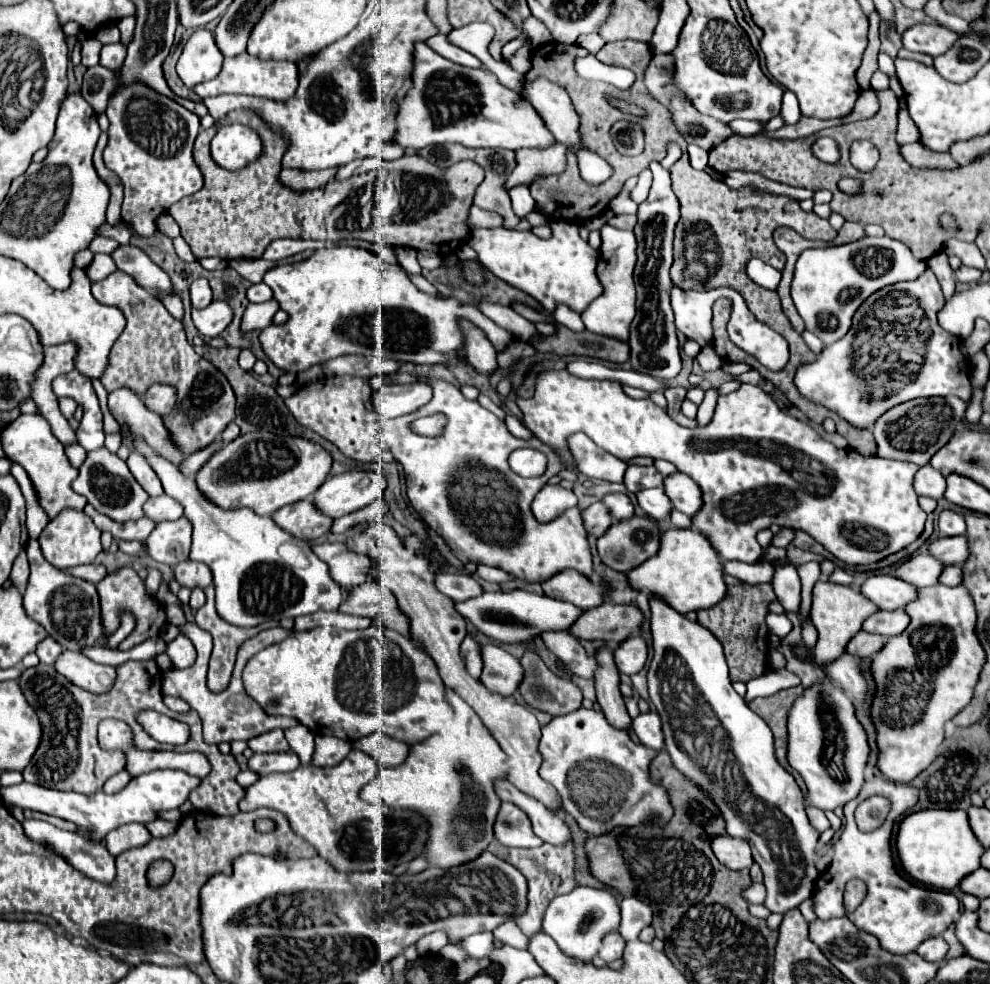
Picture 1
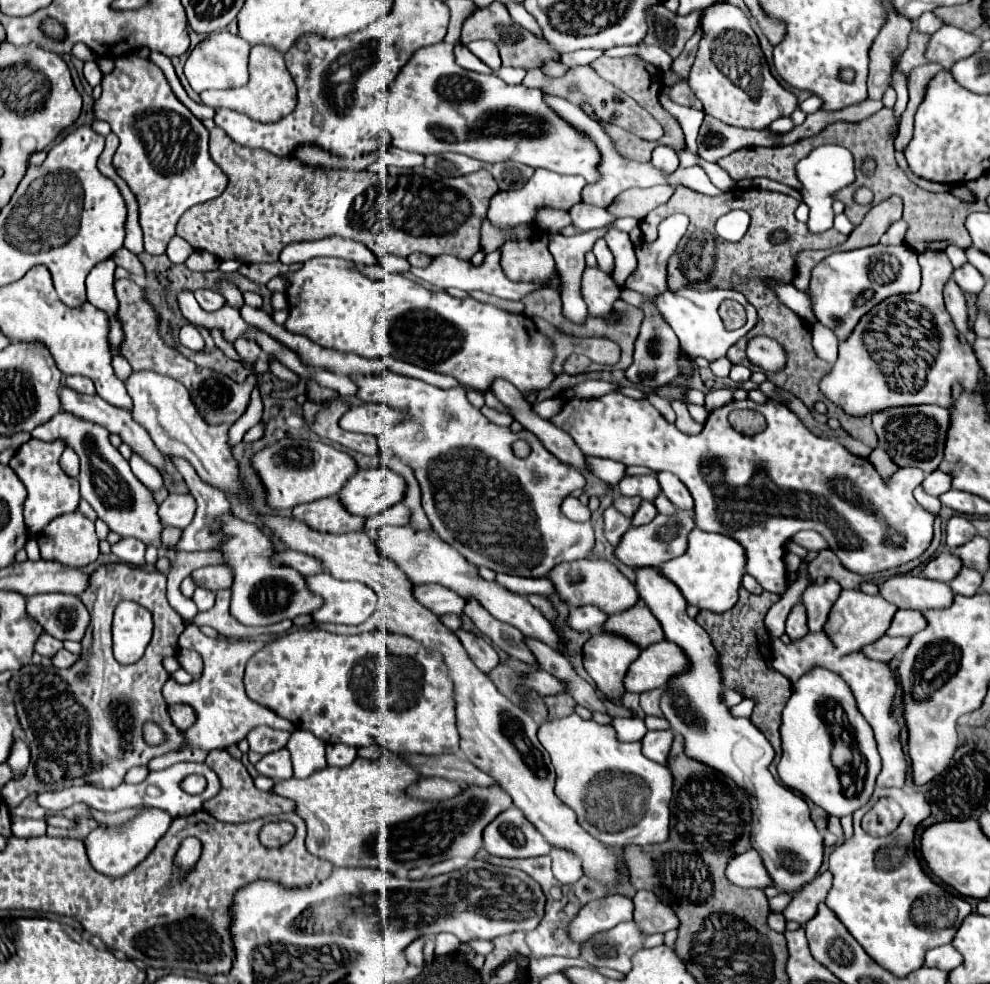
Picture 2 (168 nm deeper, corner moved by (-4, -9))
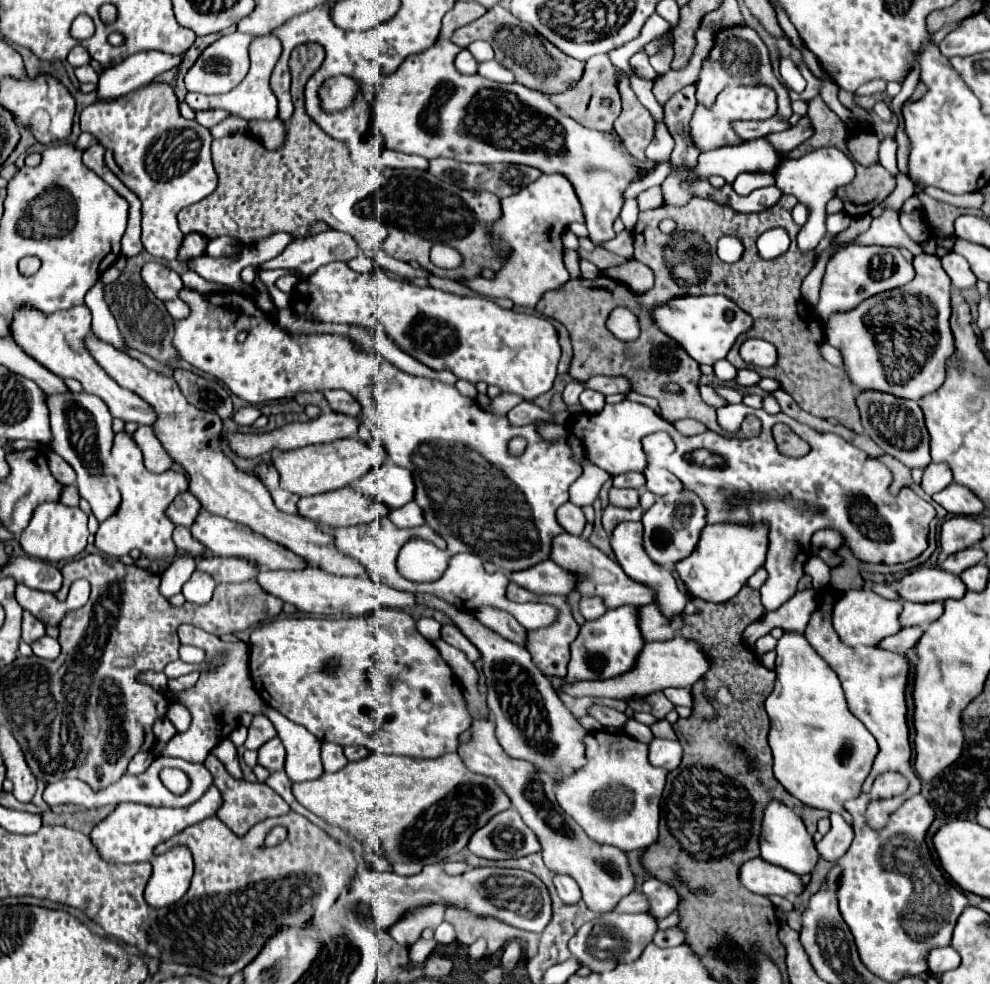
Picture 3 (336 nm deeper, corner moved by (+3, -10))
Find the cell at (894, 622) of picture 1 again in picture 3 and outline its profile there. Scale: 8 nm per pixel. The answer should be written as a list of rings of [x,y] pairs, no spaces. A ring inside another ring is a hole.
[[[906,602],[898,620],[902,628],[910,628],[910,626],[926,628],[930,622],[938,620],[940,616],[942,616],[942,602],[932,602],[932,604]]]

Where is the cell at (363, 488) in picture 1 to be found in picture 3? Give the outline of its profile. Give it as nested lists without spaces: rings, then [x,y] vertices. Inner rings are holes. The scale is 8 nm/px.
[[[380,464],[368,470],[352,488],[366,498],[386,504],[390,510],[400,508],[414,498],[414,482],[410,472],[396,464]]]

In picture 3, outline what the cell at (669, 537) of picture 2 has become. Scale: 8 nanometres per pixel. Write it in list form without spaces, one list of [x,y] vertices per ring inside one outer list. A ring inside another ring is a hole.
[[[682,490],[680,494],[660,496],[656,504],[650,510],[646,510],[642,516],[642,524],[644,524],[642,546],[646,554],[662,566],[672,566],[682,558],[690,556],[690,552],[698,542],[700,530],[706,526],[704,516],[706,516],[706,510],[700,498],[694,498],[694,494],[690,494],[688,490]],[[686,500],[694,500],[694,502],[686,502]]]

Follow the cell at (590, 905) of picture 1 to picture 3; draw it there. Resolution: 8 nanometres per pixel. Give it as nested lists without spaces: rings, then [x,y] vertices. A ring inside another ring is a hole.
[[[634,890],[632,894],[624,896],[618,906],[614,908],[616,914],[638,914],[638,912],[646,912],[646,898],[642,898],[642,894],[638,890]]]

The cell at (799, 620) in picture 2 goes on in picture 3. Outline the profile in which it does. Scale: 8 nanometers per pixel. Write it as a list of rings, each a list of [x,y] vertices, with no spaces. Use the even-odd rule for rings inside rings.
[[[784,632],[776,652],[776,688],[764,702],[770,716],[768,742],[774,754],[774,776],[806,806],[838,812],[852,825],[844,802],[862,794],[862,782],[876,756],[876,740],[850,714],[838,676],[812,650],[804,634]]]

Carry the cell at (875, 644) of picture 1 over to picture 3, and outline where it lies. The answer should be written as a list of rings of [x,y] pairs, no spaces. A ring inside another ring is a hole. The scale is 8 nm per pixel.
[[[914,626],[914,628],[902,628],[898,634],[892,634],[892,636],[884,638],[878,646],[882,650],[904,654],[906,650],[914,648],[914,644],[918,642],[920,636],[922,636],[922,628],[918,628],[918,626]]]

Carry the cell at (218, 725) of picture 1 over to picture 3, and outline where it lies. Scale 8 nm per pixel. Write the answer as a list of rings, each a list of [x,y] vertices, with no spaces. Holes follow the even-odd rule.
[[[182,624],[178,628],[178,636],[180,636],[180,644],[188,644],[204,650],[206,662],[210,664],[210,668],[200,672],[198,682],[190,690],[184,690],[184,692],[164,690],[164,696],[171,702],[180,702],[188,708],[192,714],[192,721],[186,732],[178,732],[166,742],[160,756],[182,758],[190,762],[204,762],[210,750],[240,726],[242,714],[246,712],[252,716],[264,714],[264,702],[260,694],[254,690],[254,682],[248,672],[248,646],[242,640],[224,642],[218,636],[208,634],[202,628],[196,628],[190,624]]]

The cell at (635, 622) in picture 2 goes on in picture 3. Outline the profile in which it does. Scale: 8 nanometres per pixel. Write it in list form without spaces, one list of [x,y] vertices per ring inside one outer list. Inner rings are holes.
[[[648,604],[638,610],[638,628],[646,642],[670,640],[682,628],[682,618],[678,616],[674,622],[666,622],[666,618],[662,618],[662,614],[658,614],[658,606]]]

